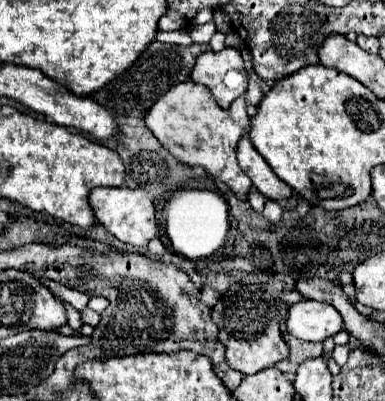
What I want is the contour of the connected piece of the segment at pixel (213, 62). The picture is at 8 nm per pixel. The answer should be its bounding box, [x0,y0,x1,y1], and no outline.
[192,48,248,108]

